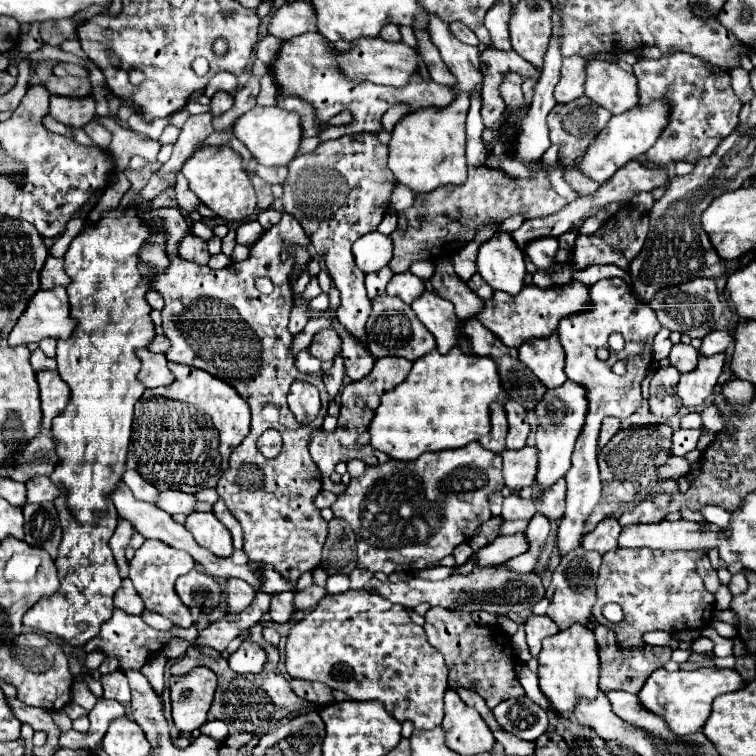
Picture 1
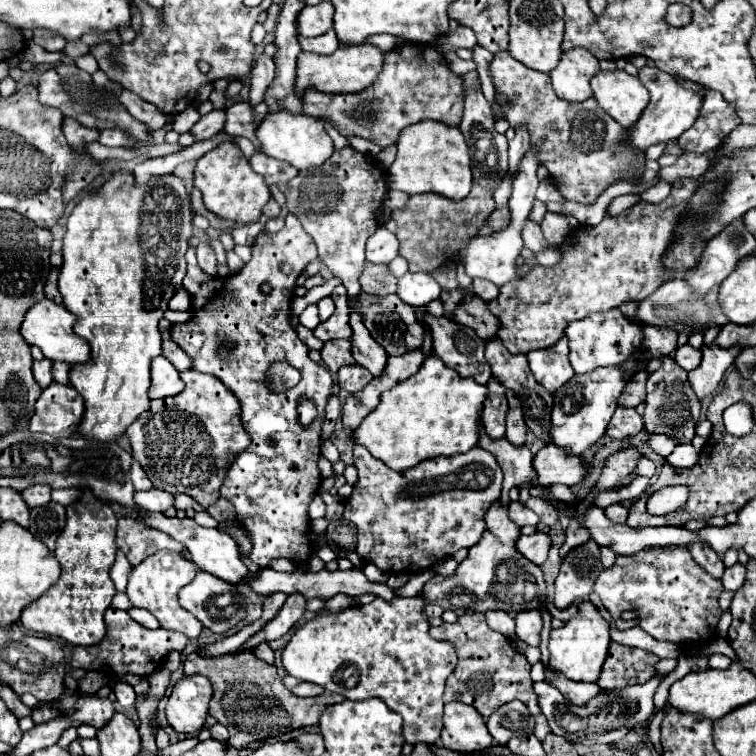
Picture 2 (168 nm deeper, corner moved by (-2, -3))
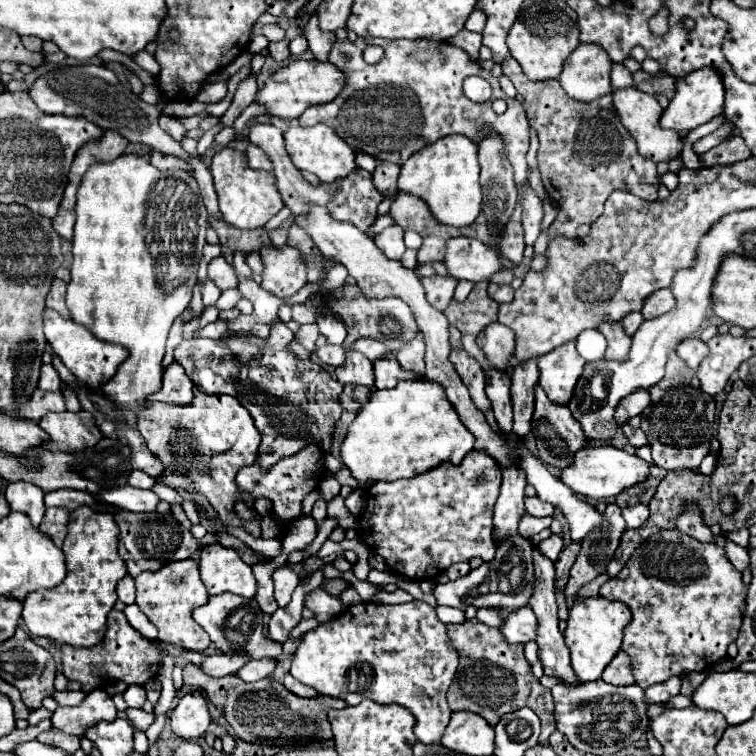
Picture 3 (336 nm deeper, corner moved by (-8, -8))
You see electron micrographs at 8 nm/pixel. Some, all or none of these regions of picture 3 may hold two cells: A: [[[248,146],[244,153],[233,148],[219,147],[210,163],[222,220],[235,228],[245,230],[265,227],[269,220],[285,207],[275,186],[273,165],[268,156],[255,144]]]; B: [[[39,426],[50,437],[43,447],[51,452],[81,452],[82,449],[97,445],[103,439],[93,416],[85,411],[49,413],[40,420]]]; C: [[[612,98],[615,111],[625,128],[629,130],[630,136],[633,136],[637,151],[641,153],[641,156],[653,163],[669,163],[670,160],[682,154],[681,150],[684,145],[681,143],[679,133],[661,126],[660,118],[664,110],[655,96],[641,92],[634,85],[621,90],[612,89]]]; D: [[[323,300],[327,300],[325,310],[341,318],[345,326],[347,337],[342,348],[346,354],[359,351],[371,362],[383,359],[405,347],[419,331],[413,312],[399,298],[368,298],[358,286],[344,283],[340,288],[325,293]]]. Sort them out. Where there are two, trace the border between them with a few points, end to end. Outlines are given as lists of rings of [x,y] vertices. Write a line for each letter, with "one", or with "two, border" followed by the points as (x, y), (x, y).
A: two, border (244, 152), (246, 162), (252, 169), (271, 172)
B: one
C: one
D: two, border (356, 350), (353, 344), (360, 337), (371, 337), (379, 339), (393, 353)

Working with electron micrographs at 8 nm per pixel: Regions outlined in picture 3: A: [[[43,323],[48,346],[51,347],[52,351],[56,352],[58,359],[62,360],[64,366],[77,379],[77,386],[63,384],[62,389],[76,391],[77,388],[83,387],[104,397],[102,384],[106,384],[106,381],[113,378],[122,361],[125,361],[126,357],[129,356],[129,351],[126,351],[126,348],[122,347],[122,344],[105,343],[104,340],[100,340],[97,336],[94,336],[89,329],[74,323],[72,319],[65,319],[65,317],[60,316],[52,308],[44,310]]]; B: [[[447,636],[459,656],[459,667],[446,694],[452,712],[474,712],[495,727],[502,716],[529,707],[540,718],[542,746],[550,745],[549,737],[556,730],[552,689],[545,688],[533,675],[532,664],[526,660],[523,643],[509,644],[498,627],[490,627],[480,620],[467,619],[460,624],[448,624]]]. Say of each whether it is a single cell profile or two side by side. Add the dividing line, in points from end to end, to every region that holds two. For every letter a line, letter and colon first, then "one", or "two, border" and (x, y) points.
A: one
B: one

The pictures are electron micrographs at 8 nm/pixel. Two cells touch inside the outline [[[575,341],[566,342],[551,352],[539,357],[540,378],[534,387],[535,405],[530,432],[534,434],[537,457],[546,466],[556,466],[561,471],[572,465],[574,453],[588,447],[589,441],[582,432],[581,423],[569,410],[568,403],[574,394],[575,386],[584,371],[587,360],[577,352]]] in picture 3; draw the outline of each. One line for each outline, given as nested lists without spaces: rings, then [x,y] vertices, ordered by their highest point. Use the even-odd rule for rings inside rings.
[[[575,341],[566,342],[539,357],[538,385],[555,404],[568,405],[584,366],[588,364],[587,360],[577,352],[575,343]]]
[[[540,385],[534,387],[535,405],[534,414],[531,419],[530,432],[534,434],[534,443],[537,451],[537,457],[546,466],[556,466],[561,471],[572,465],[574,453],[578,449],[588,447],[589,441],[582,432],[581,423],[569,410],[568,405],[563,406],[555,404],[549,400],[543,388]]]

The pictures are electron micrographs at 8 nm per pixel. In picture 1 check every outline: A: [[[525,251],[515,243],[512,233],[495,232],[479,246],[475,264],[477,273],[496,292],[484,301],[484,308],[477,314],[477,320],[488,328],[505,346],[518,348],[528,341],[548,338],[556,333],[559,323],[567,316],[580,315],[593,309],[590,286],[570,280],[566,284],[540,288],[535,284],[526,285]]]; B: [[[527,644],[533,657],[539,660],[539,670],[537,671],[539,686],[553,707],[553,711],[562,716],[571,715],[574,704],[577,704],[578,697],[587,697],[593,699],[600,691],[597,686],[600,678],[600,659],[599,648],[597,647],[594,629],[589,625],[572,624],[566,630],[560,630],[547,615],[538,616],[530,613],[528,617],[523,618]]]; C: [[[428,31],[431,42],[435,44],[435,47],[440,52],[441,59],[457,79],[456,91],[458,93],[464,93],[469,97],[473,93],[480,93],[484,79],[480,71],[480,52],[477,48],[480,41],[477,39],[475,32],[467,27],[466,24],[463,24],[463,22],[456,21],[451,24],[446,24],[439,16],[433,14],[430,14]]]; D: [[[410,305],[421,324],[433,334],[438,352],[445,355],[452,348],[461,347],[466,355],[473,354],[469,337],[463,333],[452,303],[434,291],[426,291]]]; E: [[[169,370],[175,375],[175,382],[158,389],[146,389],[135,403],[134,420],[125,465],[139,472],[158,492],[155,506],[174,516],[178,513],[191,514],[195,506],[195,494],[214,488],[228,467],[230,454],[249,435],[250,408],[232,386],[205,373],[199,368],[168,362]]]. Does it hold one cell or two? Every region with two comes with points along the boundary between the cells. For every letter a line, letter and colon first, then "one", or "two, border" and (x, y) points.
A: two, border (526, 285), (513, 295), (501, 290), (496, 291)
B: two, border (560, 631), (549, 635), (542, 641), (537, 657)
C: two, border (450, 24), (450, 31), (460, 41), (476, 47)
D: one
E: two, border (159, 491), (163, 489), (176, 489), (193, 495)

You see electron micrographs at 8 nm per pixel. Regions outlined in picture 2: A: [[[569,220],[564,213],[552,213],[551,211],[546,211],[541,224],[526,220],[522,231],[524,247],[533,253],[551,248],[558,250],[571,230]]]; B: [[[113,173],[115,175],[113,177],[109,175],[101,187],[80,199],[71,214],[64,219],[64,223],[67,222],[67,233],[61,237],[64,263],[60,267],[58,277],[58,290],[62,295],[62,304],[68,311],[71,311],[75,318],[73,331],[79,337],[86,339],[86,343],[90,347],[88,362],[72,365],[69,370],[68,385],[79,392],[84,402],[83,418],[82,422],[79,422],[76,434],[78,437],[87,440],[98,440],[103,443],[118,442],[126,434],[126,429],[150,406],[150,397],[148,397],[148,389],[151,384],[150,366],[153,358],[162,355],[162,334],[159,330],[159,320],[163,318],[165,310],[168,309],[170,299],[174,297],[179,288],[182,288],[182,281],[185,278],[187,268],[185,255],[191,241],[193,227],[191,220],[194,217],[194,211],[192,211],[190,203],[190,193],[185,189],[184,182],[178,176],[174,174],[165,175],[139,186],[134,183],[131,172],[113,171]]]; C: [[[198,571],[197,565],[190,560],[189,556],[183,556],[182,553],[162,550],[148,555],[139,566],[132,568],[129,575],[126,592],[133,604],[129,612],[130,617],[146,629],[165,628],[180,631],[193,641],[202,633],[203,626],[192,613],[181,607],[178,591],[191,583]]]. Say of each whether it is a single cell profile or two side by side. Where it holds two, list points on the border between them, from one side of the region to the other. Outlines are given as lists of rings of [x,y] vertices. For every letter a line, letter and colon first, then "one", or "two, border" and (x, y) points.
A: two, border (540, 224), (546, 239), (558, 246)
B: one
C: two, border (133, 606), (148, 610), (156, 618), (160, 627)

